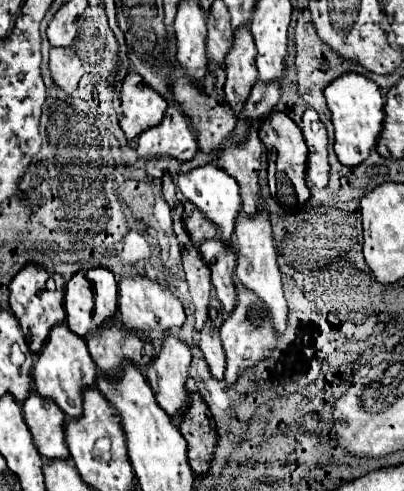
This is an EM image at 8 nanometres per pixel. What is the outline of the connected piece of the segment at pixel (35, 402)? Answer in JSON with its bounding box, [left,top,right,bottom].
[21,392,69,460]

